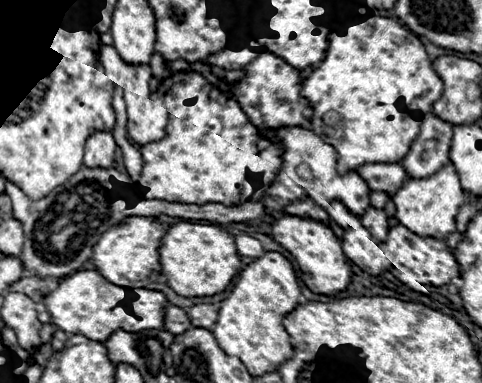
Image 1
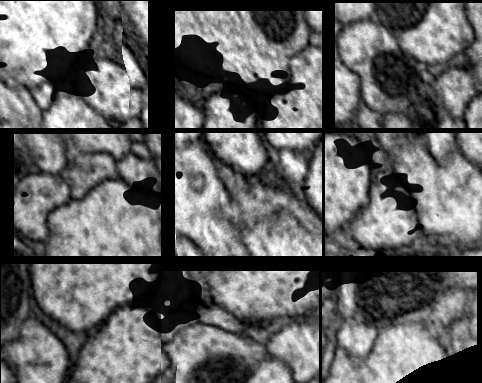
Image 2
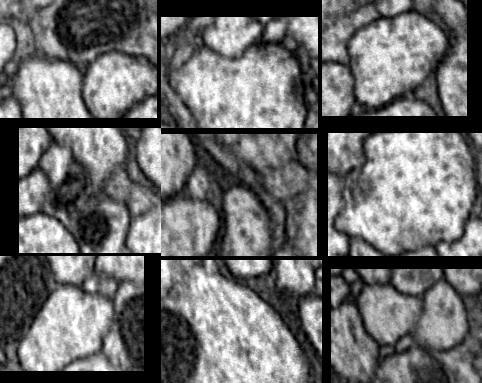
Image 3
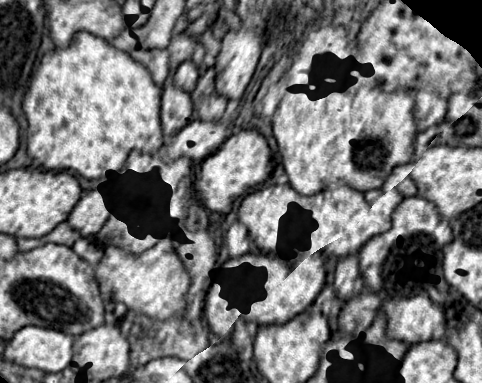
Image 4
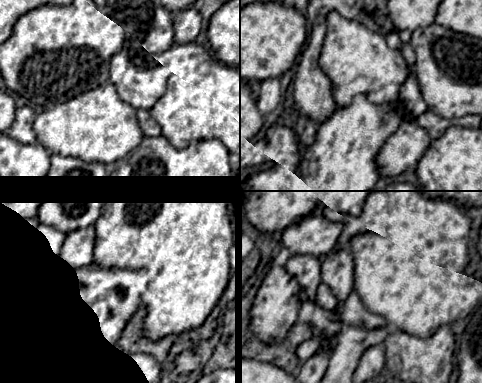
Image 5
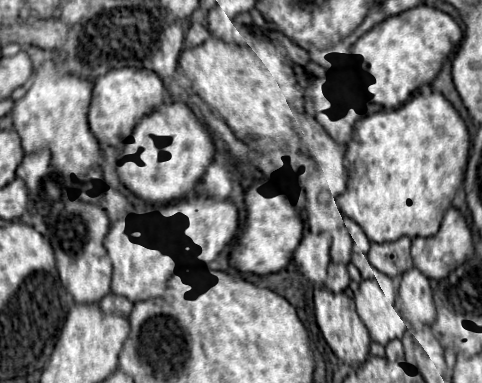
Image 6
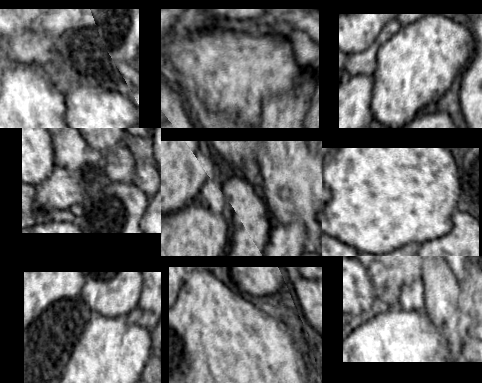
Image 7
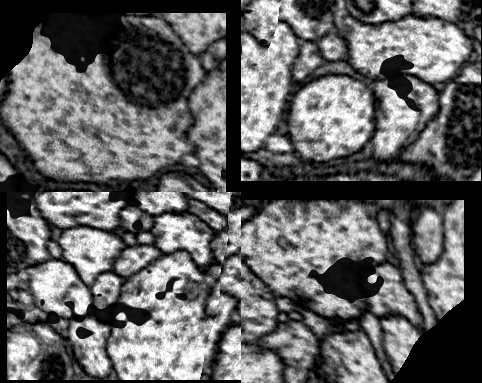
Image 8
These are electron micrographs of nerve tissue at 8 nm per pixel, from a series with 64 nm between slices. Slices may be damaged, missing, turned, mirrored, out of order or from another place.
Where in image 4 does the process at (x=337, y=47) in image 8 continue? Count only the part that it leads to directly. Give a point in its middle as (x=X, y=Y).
(x=355, y=318)

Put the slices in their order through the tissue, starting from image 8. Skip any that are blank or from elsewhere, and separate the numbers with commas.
8, 3, 1, 6, 2, 7, 5, 4

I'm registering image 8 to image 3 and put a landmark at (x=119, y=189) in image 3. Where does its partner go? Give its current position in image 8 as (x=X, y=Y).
(x=335, y=45)

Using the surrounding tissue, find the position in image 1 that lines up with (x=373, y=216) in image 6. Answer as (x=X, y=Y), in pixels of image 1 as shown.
(x=381, y=139)

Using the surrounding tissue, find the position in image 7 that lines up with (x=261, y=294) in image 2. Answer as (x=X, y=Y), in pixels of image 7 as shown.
(x=252, y=61)

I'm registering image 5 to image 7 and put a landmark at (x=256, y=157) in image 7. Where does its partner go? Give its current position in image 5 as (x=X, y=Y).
(x=320, y=132)

